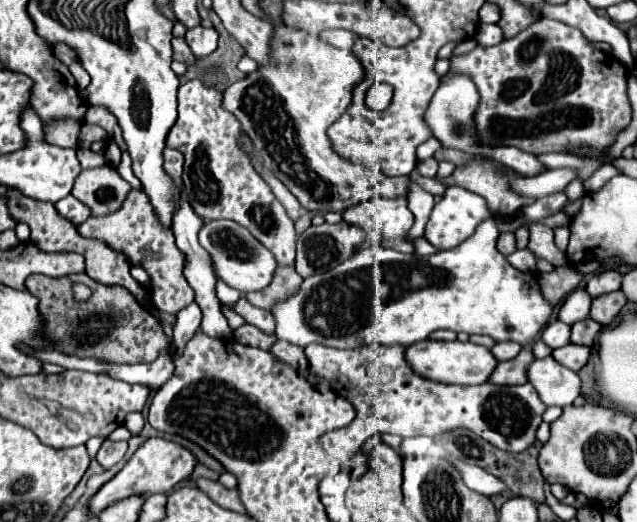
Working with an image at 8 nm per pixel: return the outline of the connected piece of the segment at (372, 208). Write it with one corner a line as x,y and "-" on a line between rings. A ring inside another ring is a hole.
381,195
367,199
367,201
359,203
357,207
345,209
343,219
347,223
359,225
363,229
371,229
371,221
373,221
373,227
385,239
405,237
407,231
411,229
413,221
415,221
413,213
407,207
405,197
387,199
387,197
381,197

